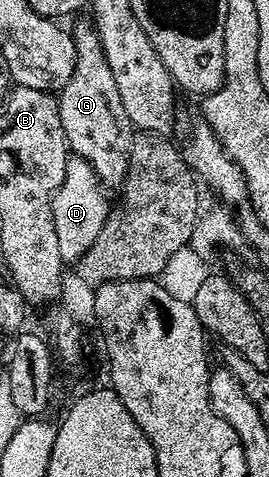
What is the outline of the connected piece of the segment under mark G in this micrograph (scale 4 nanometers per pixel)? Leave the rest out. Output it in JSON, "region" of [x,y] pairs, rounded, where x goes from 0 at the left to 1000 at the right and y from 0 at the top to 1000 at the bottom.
{"region":[[[316,38],[283,52],[264,52],[260,65],[283,107],[275,155],[260,155],[260,172],[245,172],[245,180],[216,193],[238,291],[253,296],[257,312],[349,356],[375,388],[446,390],[476,361],[483,298],[498,270],[468,239],[468,222],[454,222],[454,197],[439,197],[424,147],[409,147],[409,130],[394,130],[394,113],[379,105],[353,48]]]}

